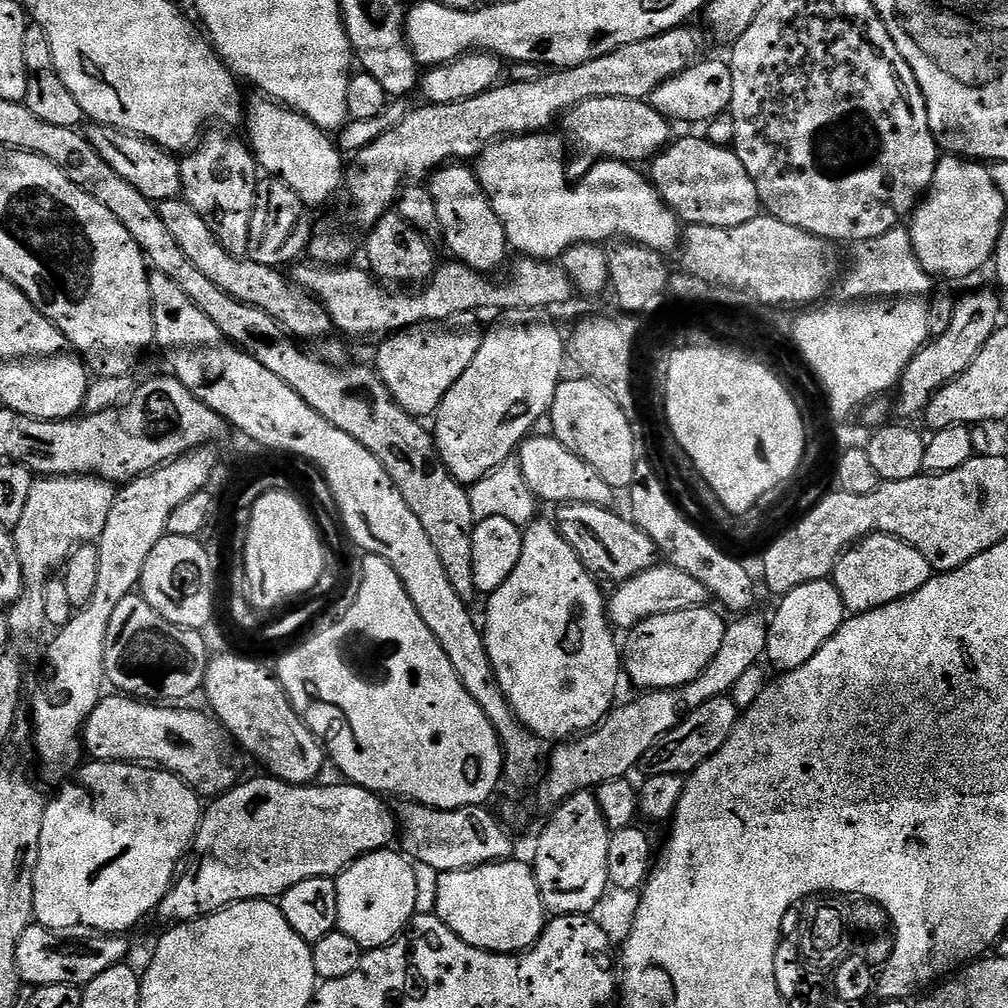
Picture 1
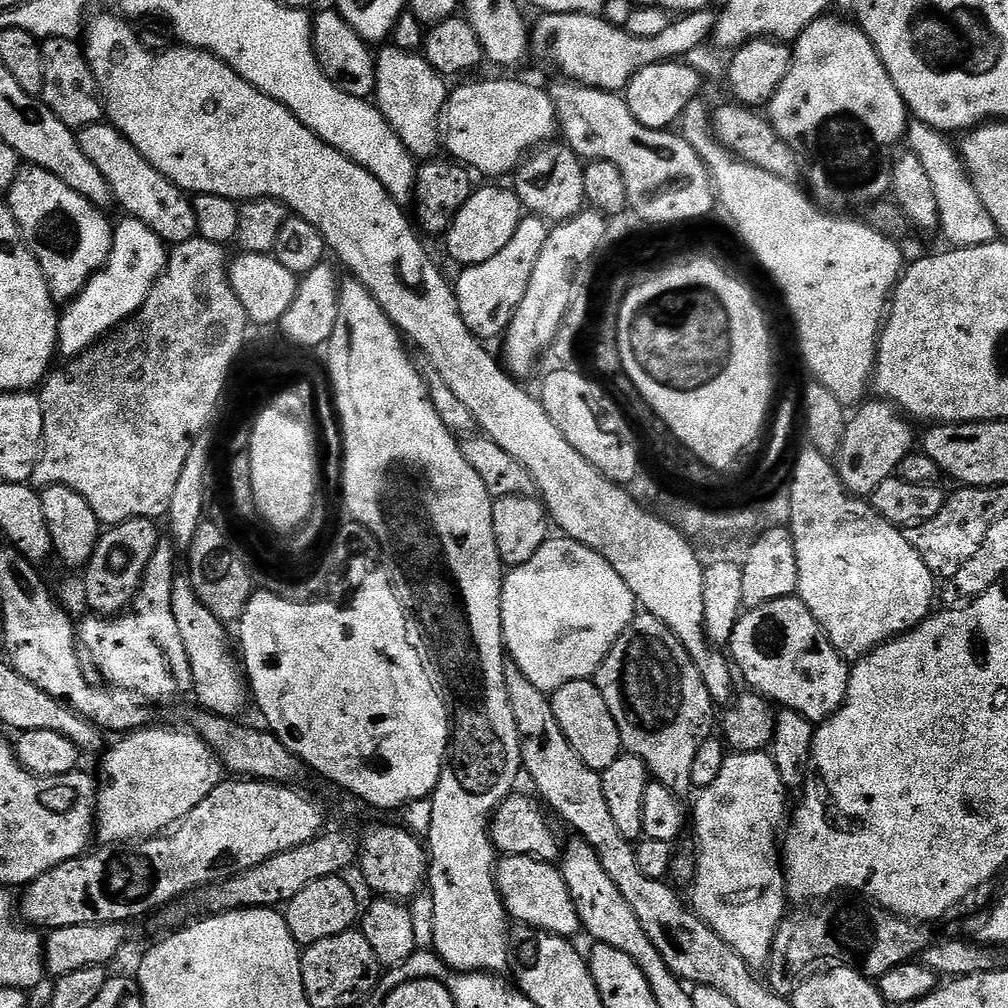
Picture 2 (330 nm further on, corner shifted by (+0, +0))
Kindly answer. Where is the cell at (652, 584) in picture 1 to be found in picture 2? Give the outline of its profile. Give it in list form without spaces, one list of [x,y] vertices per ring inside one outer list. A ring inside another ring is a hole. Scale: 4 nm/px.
[[[549,538],[538,550],[538,554],[534,554],[534,558],[530,558],[530,562],[520,564],[505,575],[504,585],[502,586],[502,602],[500,603],[502,606],[504,646],[511,663],[516,664],[518,670],[522,670],[522,674],[526,674],[526,678],[530,678],[530,682],[534,682],[534,686],[538,686],[538,690],[549,694],[557,692],[557,690],[567,684],[584,682],[589,678],[595,677],[596,671],[610,654],[614,642],[618,642],[620,635],[628,629],[632,619],[638,615],[638,605],[630,586],[626,586],[626,582],[622,582],[622,577],[618,575],[618,570],[614,570],[614,566],[610,566],[610,562],[606,562],[606,558],[602,558],[597,552],[582,546],[578,542],[567,538],[559,539]]]

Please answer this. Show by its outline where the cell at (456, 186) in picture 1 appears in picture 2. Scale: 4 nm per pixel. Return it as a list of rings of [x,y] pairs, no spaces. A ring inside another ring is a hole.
[[[395,46],[384,47],[376,56],[374,103],[394,134],[398,134],[402,146],[406,146],[417,161],[427,162],[442,148],[442,117],[448,102],[449,81],[435,72],[420,52],[406,52]]]

